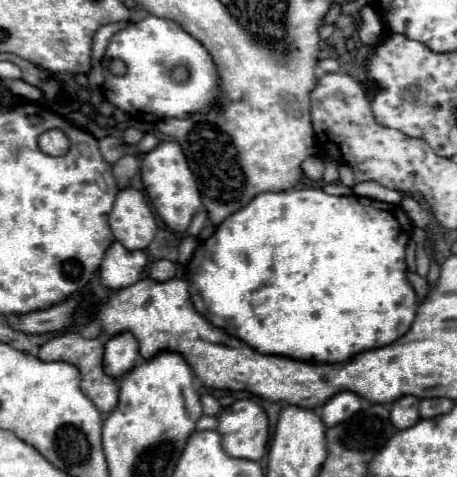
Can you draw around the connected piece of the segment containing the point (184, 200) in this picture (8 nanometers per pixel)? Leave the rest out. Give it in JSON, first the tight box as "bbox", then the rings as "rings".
{"bbox":[141,141,203,233],"rings":[[[163,141],[161,145],[157,145],[153,151],[149,151],[143,157],[141,183],[147,191],[147,195],[151,197],[157,215],[165,221],[165,225],[171,231],[185,233],[193,215],[203,211],[203,203],[201,203],[201,197],[199,197],[199,191],[197,191],[197,183],[193,179],[193,173],[189,171],[187,159],[185,159],[177,141]]]}

